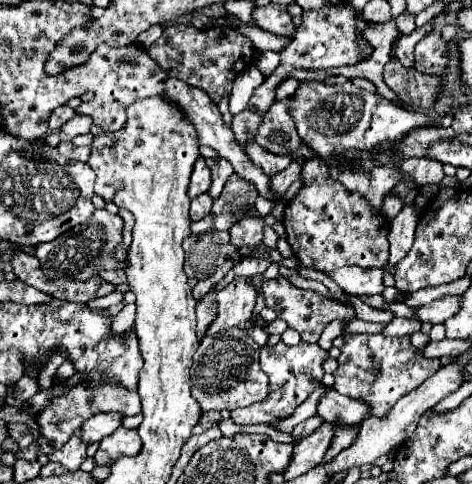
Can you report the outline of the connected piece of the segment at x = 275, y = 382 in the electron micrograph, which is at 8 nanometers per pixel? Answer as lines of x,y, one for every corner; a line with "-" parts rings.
277,342
275,346
261,348
261,370
269,376
269,396
257,404
251,404
241,410
233,410
231,418
235,424
271,424
277,418
287,418
293,410
307,400
307,396
321,384
323,362
329,358
327,350
321,350
317,344
299,342
297,346
287,346

